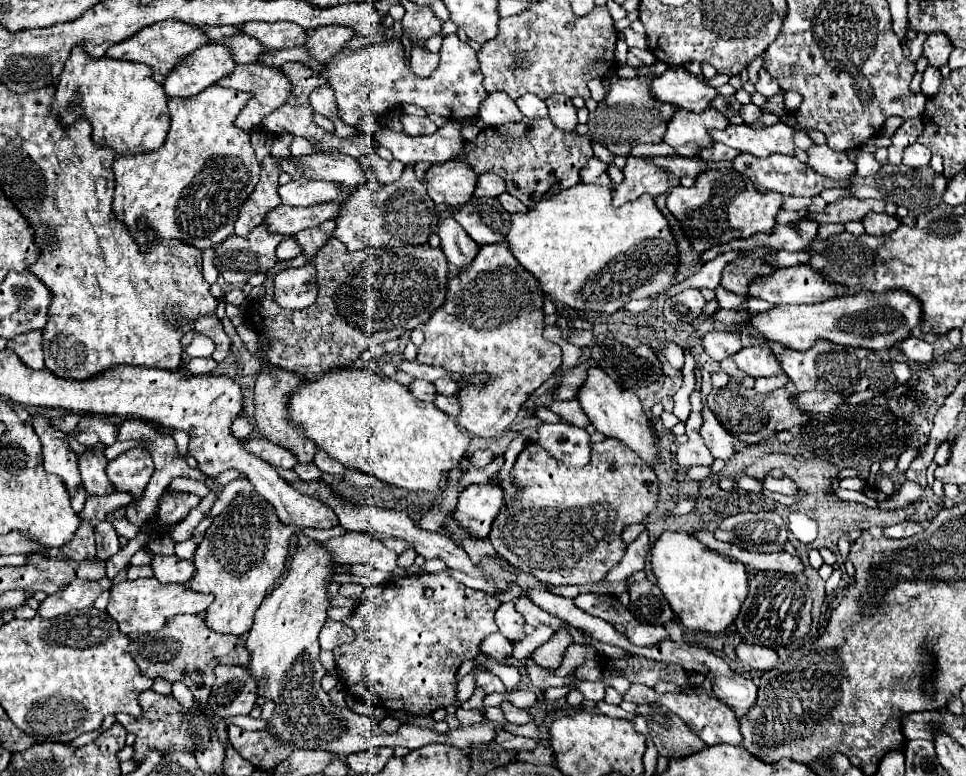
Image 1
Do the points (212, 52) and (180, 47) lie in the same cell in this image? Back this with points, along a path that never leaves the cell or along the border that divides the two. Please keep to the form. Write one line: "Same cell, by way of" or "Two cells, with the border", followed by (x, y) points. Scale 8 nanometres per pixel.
Two cells, with the border (163, 84), (168, 80), (169, 73), (172, 73), (175, 67), (181, 65), (183, 59), (192, 55), (193, 51), (211, 42)

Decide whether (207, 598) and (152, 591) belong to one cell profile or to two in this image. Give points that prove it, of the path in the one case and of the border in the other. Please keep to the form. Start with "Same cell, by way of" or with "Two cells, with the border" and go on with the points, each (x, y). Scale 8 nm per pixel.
Same cell, by way of (180, 597)

